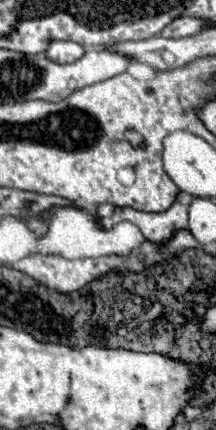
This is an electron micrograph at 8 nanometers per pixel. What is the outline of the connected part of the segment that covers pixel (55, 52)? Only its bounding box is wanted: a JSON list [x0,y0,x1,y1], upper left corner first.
[46,42,84,64]

